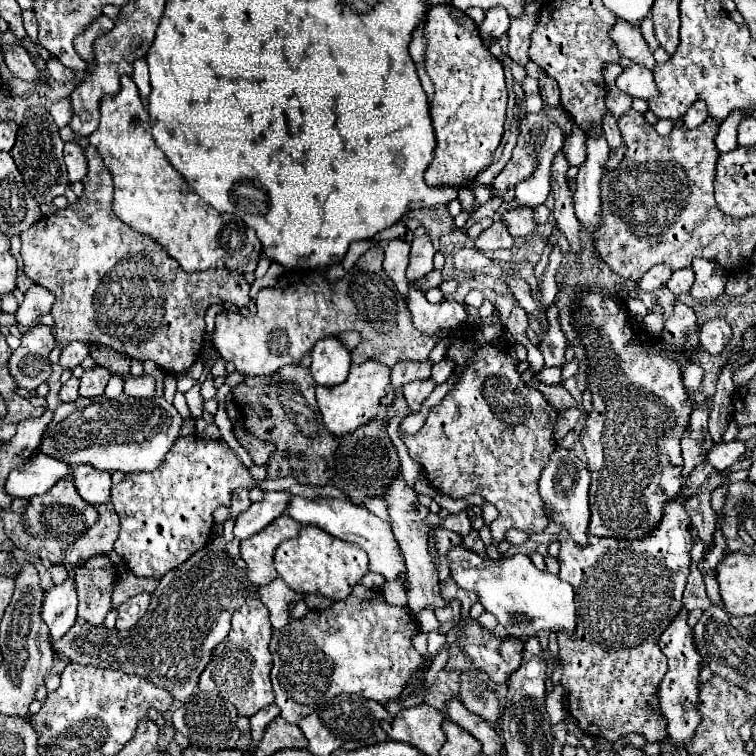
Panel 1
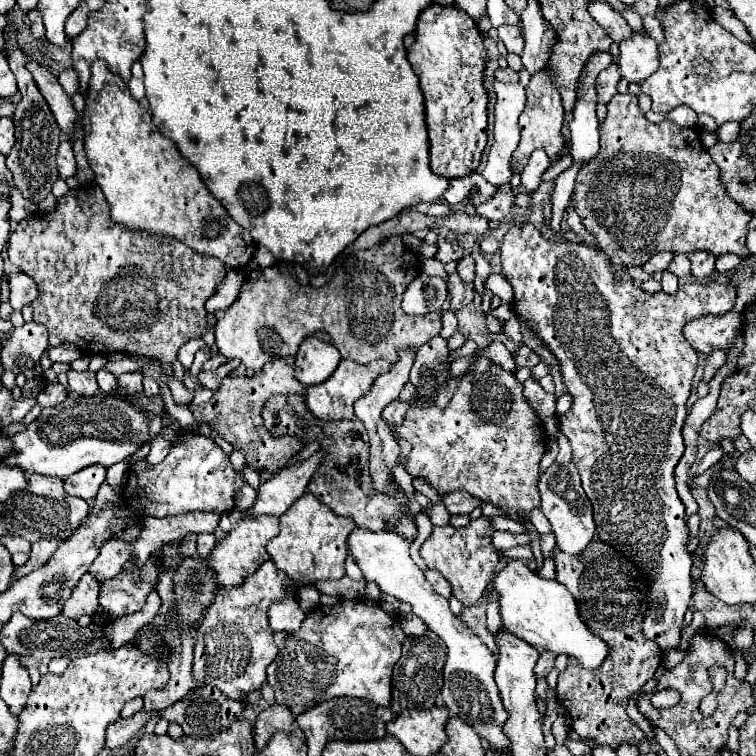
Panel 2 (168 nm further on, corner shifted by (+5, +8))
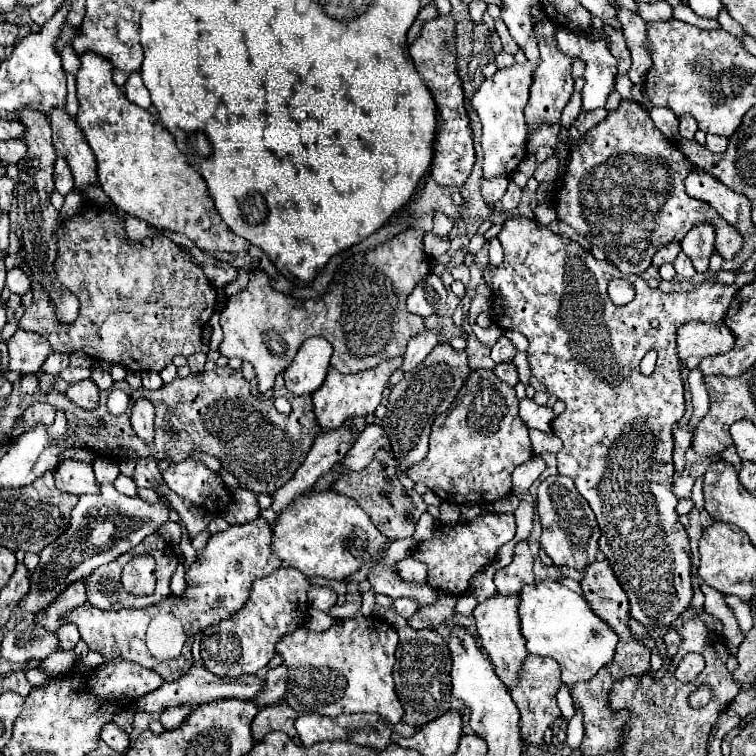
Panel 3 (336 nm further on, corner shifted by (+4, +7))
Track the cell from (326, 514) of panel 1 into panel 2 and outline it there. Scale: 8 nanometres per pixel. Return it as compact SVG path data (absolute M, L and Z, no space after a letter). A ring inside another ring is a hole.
M355 528L347 540L357 566L363 570L363 576L369 582L375 582L381 592L395 596L401 602L411 604L413 614L417 614L429 630L433 630L447 646L447 662L445 662L445 684L443 684L443 702L445 706L465 724L473 726L475 732L489 744L489 748L497 754L509 752L509 740L503 732L505 726L505 706L499 698L499 688L493 680L495 656L489 648L479 640L479 636L467 628L457 616L451 614L447 598L439 596L433 586L425 580L423 572L415 566L409 556L411 540L405 540L397 532L367 532L363 528Z

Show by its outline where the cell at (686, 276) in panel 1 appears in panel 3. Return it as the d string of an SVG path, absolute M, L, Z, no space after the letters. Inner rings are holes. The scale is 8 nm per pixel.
M680 253L672 265L674 265L676 273L678 273L682 279L690 279L690 277L694 277L694 275L696 275L694 265L692 265L692 261L690 261L690 257L686 257L684 253Z

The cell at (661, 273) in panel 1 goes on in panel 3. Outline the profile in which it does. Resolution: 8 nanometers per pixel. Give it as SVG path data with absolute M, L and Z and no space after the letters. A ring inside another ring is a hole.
M674 243L674 245L668 245L668 247L662 247L654 257L652 257L652 265L654 267L662 267L666 263L674 263L674 259L678 257L680 253L680 245Z

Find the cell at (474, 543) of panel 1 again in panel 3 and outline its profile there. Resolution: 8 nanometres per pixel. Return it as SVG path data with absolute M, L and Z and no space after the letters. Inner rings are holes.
M478 515L470 523L458 523L458 525L438 525L434 529L434 535L428 541L422 541L416 545L412 555L428 565L428 585L452 593L456 597L463 596L468 587L470 579L484 567L490 565L496 557L496 551L500 545L514 539L516 523L514 515Z

